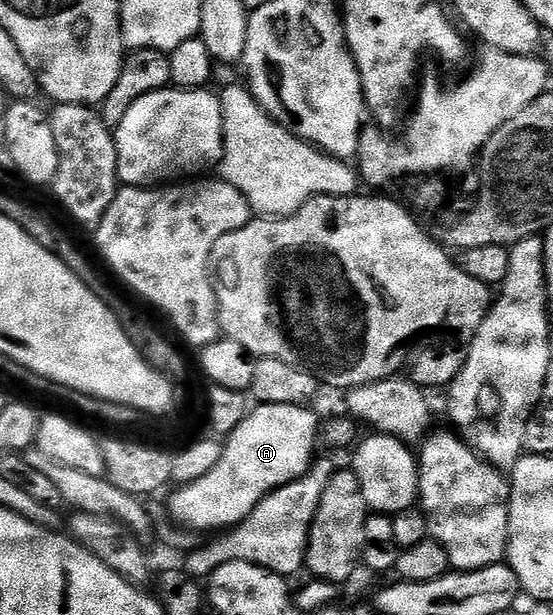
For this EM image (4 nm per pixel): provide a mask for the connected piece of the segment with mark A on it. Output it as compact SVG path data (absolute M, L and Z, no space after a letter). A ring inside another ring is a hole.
M259 404L256 405L248 414L241 424L237 426L237 429L224 441L223 454L221 456L221 461L217 462L217 466L210 471L210 474L200 476L195 481L191 481L188 484L180 485L175 492L172 494L169 500L169 510L171 513L170 517L174 523L177 523L180 527L184 529L198 532L197 530L203 532L205 530L217 530L216 532L221 532L224 530L229 530L234 528L236 525L240 524L245 518L253 512L253 510L260 504L260 502L272 492L274 489L279 489L283 485L287 485L291 481L295 481L299 477L303 477L308 470L311 468L315 461L315 446L317 444L317 436L321 434L321 422L319 424L316 416L311 412L311 408L306 405L299 406L288 406L288 405L278 405L273 406L272 404Z

